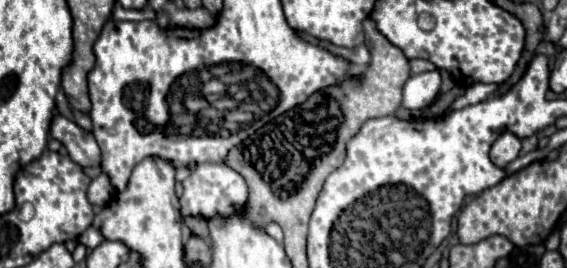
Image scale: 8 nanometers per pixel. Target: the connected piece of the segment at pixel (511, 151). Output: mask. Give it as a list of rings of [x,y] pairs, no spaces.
[[[510,132],[500,134],[490,148],[490,160],[498,168],[506,168],[512,160],[518,158],[518,154],[520,154],[520,140]]]

